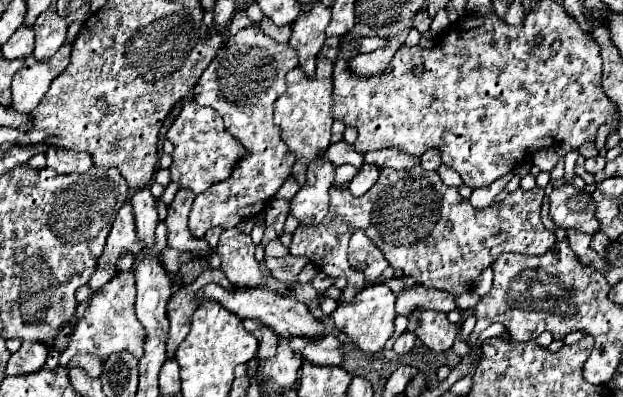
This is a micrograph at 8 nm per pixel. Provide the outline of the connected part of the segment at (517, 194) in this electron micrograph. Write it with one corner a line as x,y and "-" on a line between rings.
414,166
410,170
382,168
378,182
364,196
354,196
348,188
332,186
328,214
318,226
298,226
292,236
289,253
308,258
318,270
328,276
348,278
348,284
338,298
338,304
352,302
356,292
365,287
365,278
362,271
348,264
348,240
354,230
362,228
368,232
368,238
374,238
374,242
378,242
378,248
386,254
386,260
392,268
400,268
408,278
412,278
416,284
422,284
424,288
446,290
452,296
460,296
462,292
468,292
472,288
478,274
488,268
502,252
540,256
554,246
556,234
544,228
544,224
540,222
542,198
544,190
538,186
532,190
518,188
510,192
502,202
494,202
488,208
474,208
468,200
460,196
458,188
446,186
440,180
438,172
426,172
422,166

